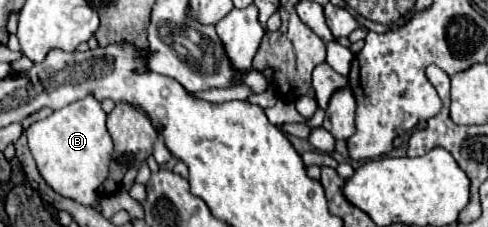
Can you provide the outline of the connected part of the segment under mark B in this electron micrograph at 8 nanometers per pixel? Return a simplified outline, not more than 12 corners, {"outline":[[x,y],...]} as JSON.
{"outline":[[93,95],[27,131],[39,175],[93,207],[112,161]]}

